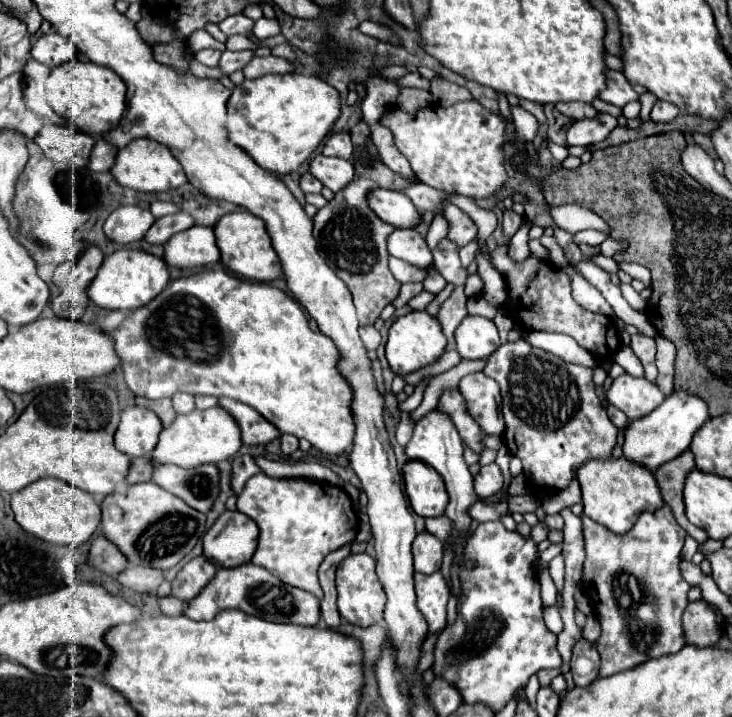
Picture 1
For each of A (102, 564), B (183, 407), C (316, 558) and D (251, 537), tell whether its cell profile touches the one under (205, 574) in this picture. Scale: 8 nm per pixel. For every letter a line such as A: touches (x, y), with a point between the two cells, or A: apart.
A: apart
B: apart
C: apart
D: touches (210, 561)

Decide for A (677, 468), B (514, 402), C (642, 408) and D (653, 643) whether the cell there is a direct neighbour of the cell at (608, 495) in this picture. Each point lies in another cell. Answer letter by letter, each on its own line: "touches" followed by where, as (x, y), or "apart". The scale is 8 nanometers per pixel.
A: touches (658, 487)
B: touches (598, 459)
C: apart
D: touches (614, 531)

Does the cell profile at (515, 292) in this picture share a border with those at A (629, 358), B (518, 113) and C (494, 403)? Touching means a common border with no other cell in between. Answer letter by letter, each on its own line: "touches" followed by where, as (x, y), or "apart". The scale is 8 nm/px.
A: touches (616, 351)
B: apart
C: apart

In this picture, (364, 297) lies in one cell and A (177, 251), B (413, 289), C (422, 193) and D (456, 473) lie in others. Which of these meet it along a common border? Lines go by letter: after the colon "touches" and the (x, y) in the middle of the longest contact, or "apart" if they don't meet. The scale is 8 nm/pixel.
A: apart
B: touches (397, 293)
C: touches (410, 185)
D: apart

